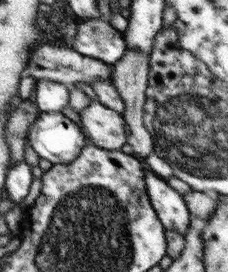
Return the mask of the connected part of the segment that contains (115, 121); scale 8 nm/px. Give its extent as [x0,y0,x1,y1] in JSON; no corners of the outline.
[80,101,127,150]

